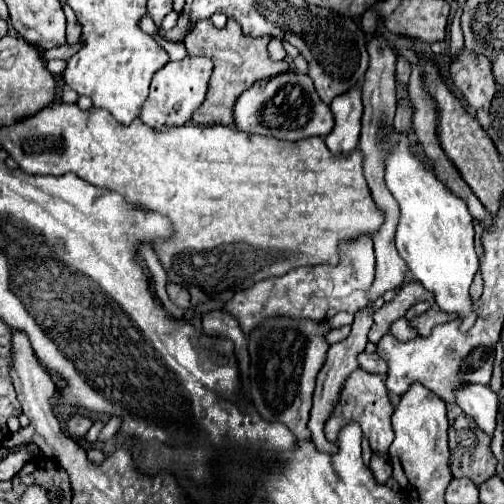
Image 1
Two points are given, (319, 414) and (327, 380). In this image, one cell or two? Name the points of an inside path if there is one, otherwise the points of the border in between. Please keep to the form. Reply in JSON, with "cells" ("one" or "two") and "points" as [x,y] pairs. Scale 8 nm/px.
{"cells":"one","points":[[321,409]]}

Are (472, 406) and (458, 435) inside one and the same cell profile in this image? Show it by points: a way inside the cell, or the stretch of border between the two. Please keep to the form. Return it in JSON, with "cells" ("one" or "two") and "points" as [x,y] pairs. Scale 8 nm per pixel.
{"cells":"two","points":[[456,403],[489,436]]}

